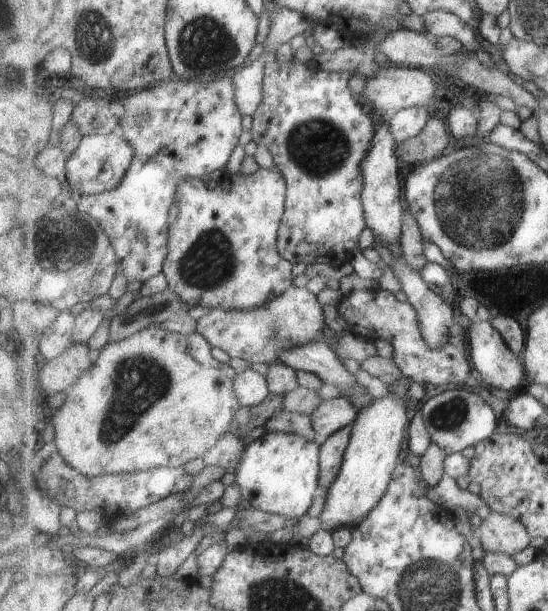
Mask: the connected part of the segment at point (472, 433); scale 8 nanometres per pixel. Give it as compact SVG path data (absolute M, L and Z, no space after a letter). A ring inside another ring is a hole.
M451 387L438 394L437 396L431 397L429 400L425 401L425 404L421 407L423 412L423 417L425 419L425 424L427 430L430 432L431 440L434 444L439 445L447 455L454 453L460 453L468 447L480 444L488 437L494 435L496 431L496 425L500 423L498 415L494 413L494 409L480 397L477 393L473 391L468 391L466 387Z

